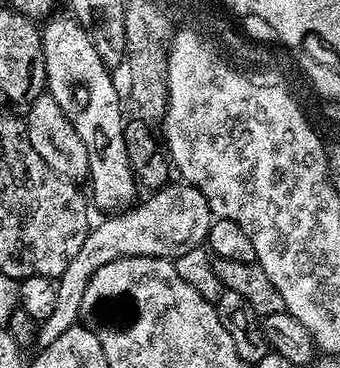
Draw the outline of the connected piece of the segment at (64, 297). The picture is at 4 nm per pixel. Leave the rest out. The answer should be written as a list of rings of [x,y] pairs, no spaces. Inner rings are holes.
[[[169,183],[148,195],[144,202],[141,200],[133,204],[131,209],[105,216],[101,225],[93,224],[89,228],[78,255],[70,259],[70,267],[66,267],[64,274],[56,281],[58,296],[54,302],[54,312],[50,319],[39,322],[37,346],[43,347],[54,343],[54,339],[58,339],[62,331],[66,331],[81,320],[82,295],[88,286],[88,280],[98,271],[98,267],[120,257],[175,259],[178,255],[186,255],[186,251],[207,242],[208,231],[214,220],[212,208],[206,203],[202,191],[187,183],[179,184]]]

